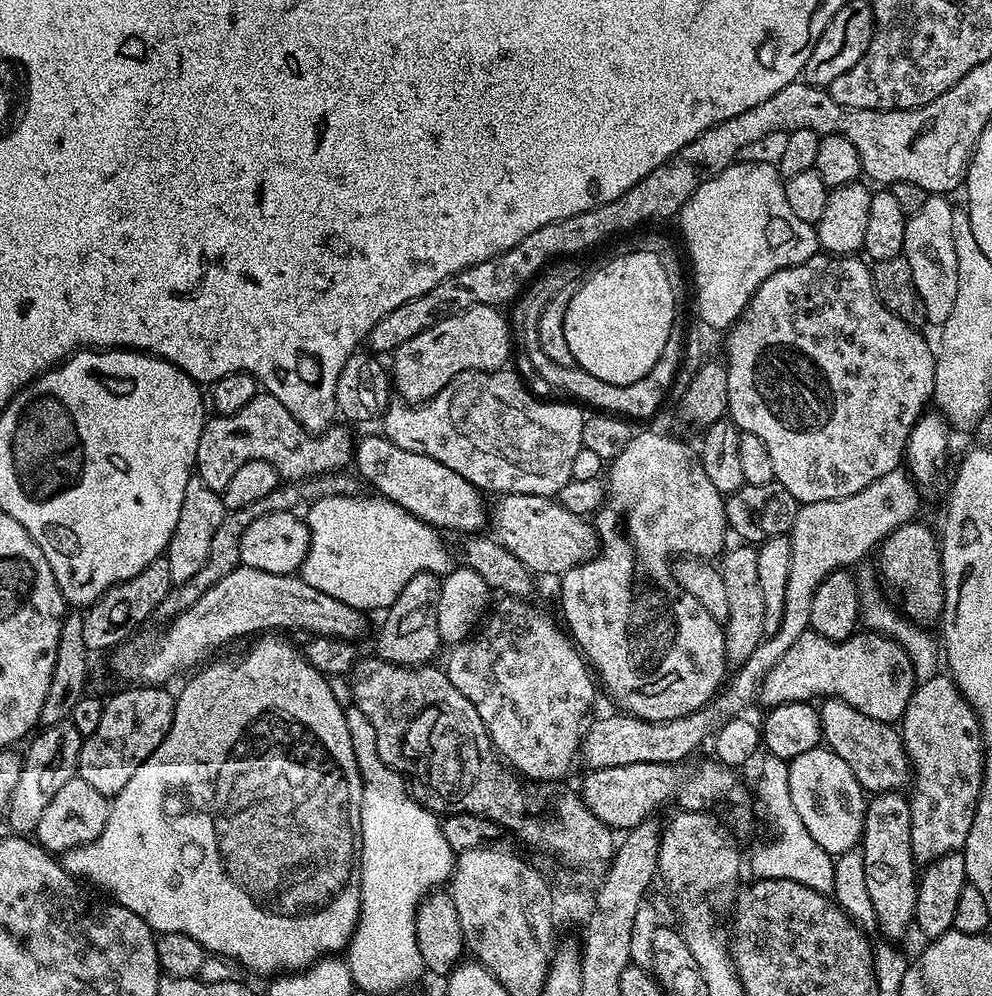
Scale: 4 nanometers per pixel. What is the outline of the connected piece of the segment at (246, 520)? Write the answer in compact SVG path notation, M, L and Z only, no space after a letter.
M341 470L322 476L313 476L306 480L281 482L277 488L270 490L270 494L266 494L266 498L258 498L258 502L250 502L250 506L225 511L221 525L214 532L214 542L210 546L210 554L206 558L202 570L198 570L198 574L193 580L188 581L186 584L175 585L168 591L166 598L162 598L162 602L158 606L155 619L157 621L171 622L190 606L194 606L194 602L198 602L198 598L202 598L204 591L210 586L214 586L214 582L218 582L223 576L230 574L230 570L241 567L240 539L242 534L246 534L246 526L250 526L250 522L258 522L258 518L275 512L296 512L299 509L299 504L305 503L304 505L307 505L313 500L321 500L323 496L357 495L357 477L355 475L352 475L353 477L347 476L348 474L347 471Z

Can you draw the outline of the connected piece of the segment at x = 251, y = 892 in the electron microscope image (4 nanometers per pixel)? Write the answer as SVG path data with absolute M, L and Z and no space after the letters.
M276 638L257 639L255 641L257 644L241 660L224 660L221 664L210 665L205 672L198 673L181 692L178 692L174 718L166 738L158 746L158 750L154 750L154 754L150 754L150 758L146 758L146 762L142 762L142 766L138 766L138 770L134 770L134 778L130 778L130 782L126 782L126 786L122 786L118 795L111 797L112 809L106 818L106 826L102 830L102 834L98 834L98 838L94 838L88 844L83 844L81 848L71 848L65 851L62 856L63 866L69 874L83 878L89 885L97 884L101 888L101 890L99 889L101 893L107 894L115 903L126 906L130 910L134 910L134 914L141 916L150 925L153 933L190 934L190 938L197 940L209 953L226 956L230 960L235 960L237 964L241 964L249 973L261 972L264 976L269 975L268 977L273 974L299 972L301 968L308 968L311 964L316 963L325 954L343 953L347 949L348 943L352 941L352 935L360 917L360 847L362 846L360 807L362 806L362 790L364 789L364 783L360 777L360 767L354 754L354 746L350 742L350 730L346 726L346 718L344 717L346 708L345 705L340 705L339 698L332 693L332 688L328 685L331 684L329 677L314 670L314 666L310 666L305 653L300 653L294 645L287 644L284 640L272 639Z

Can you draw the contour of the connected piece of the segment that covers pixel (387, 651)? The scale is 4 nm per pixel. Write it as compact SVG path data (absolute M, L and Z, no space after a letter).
M419 572L410 578L402 588L402 594L383 613L384 625L376 636L375 655L389 664L424 666L439 654L442 649L438 630L438 602L440 601L441 577L433 572Z

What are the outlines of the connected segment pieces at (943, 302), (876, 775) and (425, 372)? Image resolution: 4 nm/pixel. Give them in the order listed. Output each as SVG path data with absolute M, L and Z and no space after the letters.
M929 194L918 212L908 217L903 257L910 264L914 286L922 298L929 325L942 326L958 298L958 258L954 255L954 205L944 194Z
M831 698L825 699L818 711L823 743L834 754L838 754L838 758L842 758L850 770L854 770L854 778L858 778L865 793L899 791L909 783L911 764L905 754L900 733L893 725L866 718L862 710L854 710L854 706Z
M479 304L430 326L430 330L422 330L410 342L402 342L390 356L390 376L395 391L400 391L399 399L422 404L434 398L458 374L501 371L512 352L512 336L500 312L503 311L499 307Z

